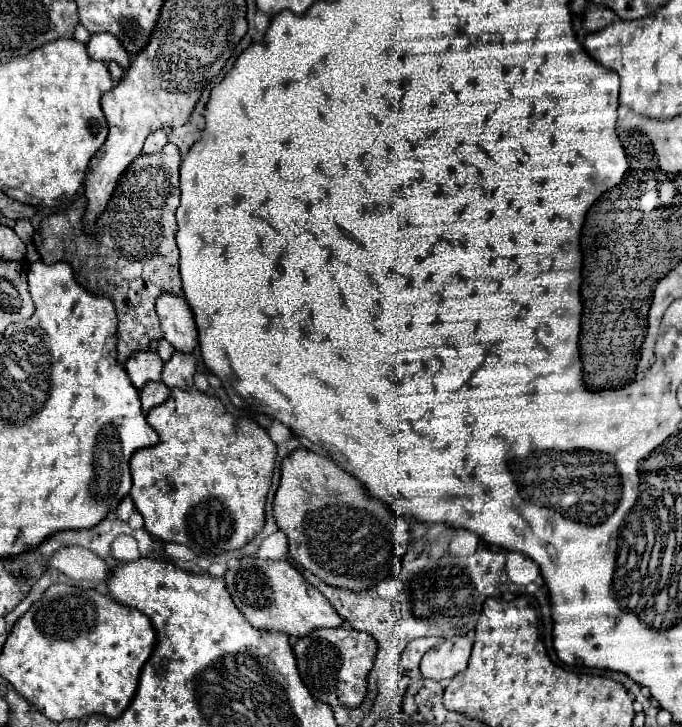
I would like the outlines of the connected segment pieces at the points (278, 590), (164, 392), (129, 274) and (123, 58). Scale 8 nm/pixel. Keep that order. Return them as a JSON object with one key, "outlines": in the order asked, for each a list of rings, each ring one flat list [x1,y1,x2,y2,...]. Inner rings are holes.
{"outlines":[[[242,558,238,566,226,572,226,588,238,606,238,610,248,618,254,628,278,630,294,638,304,638,318,628,338,628,344,618,332,610,332,604,310,586,302,574,286,560,266,562,260,558]],[[148,382,148,384,142,388,142,392,140,392,142,412,148,414,150,408,160,406,168,396,170,396,170,388,168,388,168,386,164,386,162,382]],[[166,144,162,152,140,154,120,176,108,208,100,214,98,238,82,230,86,198,78,198,68,210,42,220,32,242,42,262,68,262,74,278,88,292,112,300,118,316,118,362,124,364,130,354,148,350,152,340,162,340,160,320,156,316,156,298,164,292,180,294,178,246,176,246,176,208,180,204,178,172,182,156,176,144]],[[92,34,88,42,88,54,94,60,100,62,116,62,122,70,128,70,130,60,126,50,120,46,120,42,112,34]]]}

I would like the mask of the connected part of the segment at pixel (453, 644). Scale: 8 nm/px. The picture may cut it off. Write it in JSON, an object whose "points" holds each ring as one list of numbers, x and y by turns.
{"points":[[466,634,466,636,448,638,444,640,444,644,428,650,420,662,422,676,442,682,464,672,468,666,472,644,474,644,474,636]]}

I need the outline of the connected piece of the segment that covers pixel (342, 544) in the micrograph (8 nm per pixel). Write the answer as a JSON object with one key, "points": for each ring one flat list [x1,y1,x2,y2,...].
{"points":[[298,448,282,460,282,478,274,496,272,514,278,528,288,538,290,556,296,564,310,570,322,582,352,592,376,588,376,582,398,576,402,568,402,556,408,552,408,546,412,542,410,524,406,526,402,518,398,518,378,500,370,500,362,484,342,472,330,458,318,456,304,448]]}

